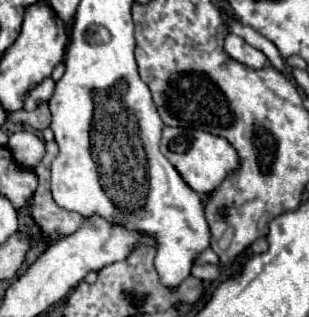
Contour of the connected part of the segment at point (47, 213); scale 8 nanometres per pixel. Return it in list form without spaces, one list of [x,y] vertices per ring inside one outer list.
[[[54,140],[46,142],[46,156],[42,158],[42,162],[34,170],[34,174],[38,178],[38,188],[34,190],[30,206],[26,208],[28,214],[32,216],[32,220],[38,224],[40,232],[50,240],[56,240],[60,236],[68,236],[82,226],[82,216],[78,212],[64,210],[64,208],[56,206],[56,202],[52,200],[50,164],[56,158],[56,154],[58,154],[56,142]]]

